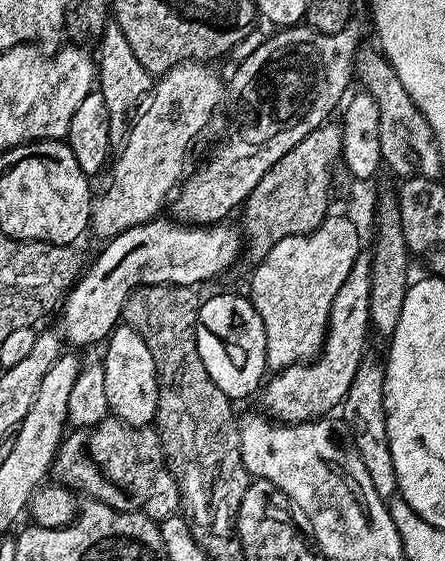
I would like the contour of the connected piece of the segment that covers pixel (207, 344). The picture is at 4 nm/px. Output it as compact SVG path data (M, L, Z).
M233 291L215 293L200 304L197 351L201 351L205 371L209 371L213 383L217 383L217 387L232 399L247 397L255 388L256 392L264 380L263 373L268 372L261 315L257 315L248 298L238 297Z

